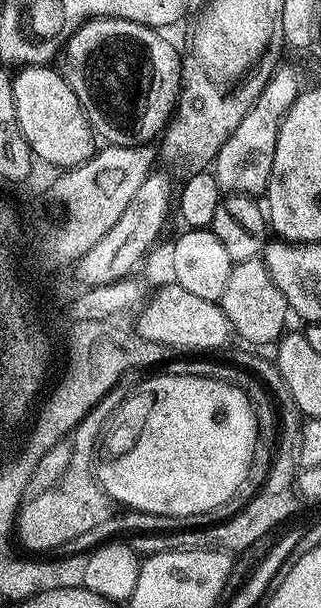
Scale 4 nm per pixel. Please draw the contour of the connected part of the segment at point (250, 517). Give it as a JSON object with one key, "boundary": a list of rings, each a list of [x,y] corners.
{"boundary":[[[283,459],[274,464],[267,474],[266,482],[262,484],[255,495],[251,499],[244,502],[243,508],[237,512],[228,514],[228,519],[216,522],[213,527],[205,527],[198,531],[177,531],[174,533],[143,533],[138,536],[137,541],[134,540],[133,546],[140,556],[146,557],[153,554],[161,554],[162,551],[220,551],[222,553],[236,553],[235,551],[243,551],[246,547],[251,547],[266,531],[271,531],[278,525],[282,519],[287,519],[295,511],[295,499],[297,500],[297,491],[293,486],[293,473],[291,477],[292,460]]]}

